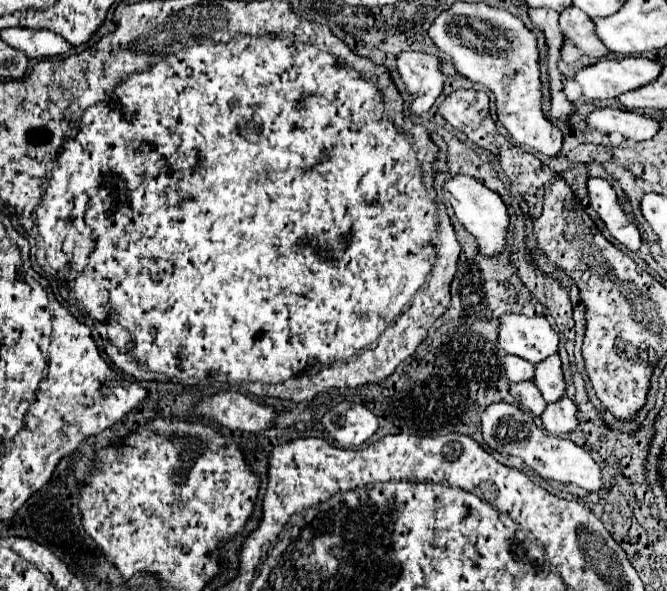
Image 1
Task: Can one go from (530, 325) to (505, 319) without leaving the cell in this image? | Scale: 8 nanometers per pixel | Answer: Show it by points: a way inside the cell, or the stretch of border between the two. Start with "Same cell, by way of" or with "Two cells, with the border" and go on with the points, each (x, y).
Same cell, by way of (517, 324)

